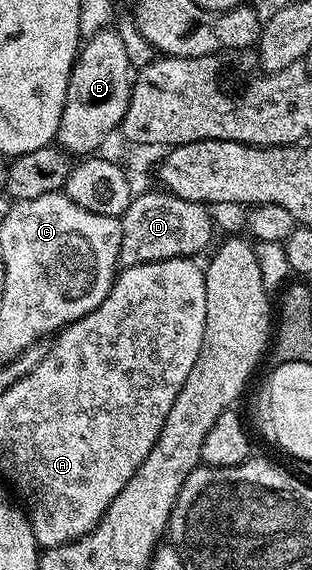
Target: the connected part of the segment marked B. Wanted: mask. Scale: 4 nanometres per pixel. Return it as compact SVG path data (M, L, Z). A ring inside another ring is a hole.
M106 27L87 37L86 43L76 54L76 64L72 67L70 82L66 86L66 102L62 110L62 122L56 131L55 143L73 158L87 158L99 153L104 147L106 134L117 131L124 120L132 97L133 79L122 38L116 33L115 27Z

